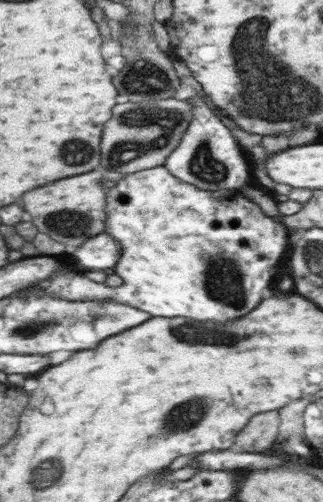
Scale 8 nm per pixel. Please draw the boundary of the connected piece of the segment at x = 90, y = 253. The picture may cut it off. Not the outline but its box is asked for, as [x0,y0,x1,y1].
[73,236,121,268]

